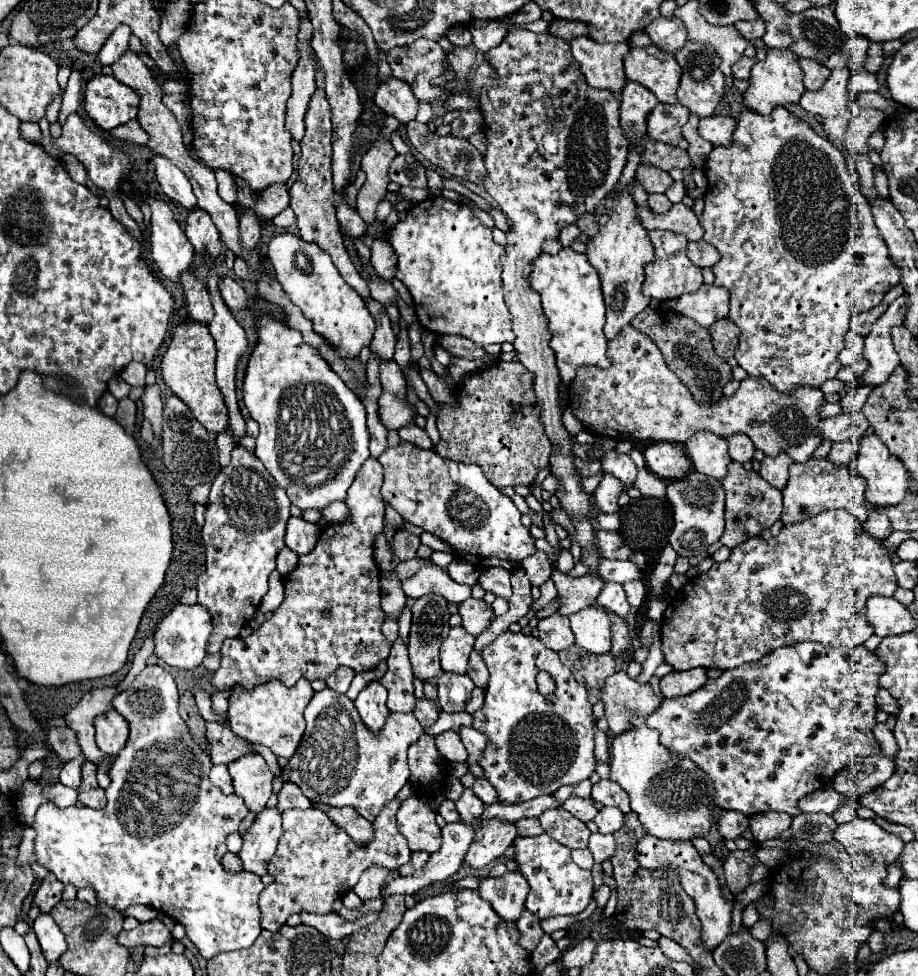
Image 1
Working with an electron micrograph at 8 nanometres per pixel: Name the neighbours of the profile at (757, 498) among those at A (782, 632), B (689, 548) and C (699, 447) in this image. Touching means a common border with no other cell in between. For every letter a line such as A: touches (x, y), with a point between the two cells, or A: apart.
A: touches (745, 540)
B: touches (724, 508)
C: touches (726, 470)

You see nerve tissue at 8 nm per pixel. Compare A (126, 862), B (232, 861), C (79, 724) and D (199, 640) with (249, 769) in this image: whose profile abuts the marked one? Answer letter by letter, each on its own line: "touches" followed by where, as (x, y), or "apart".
A: touches (242, 799)
B: apart
C: apart
D: apart

